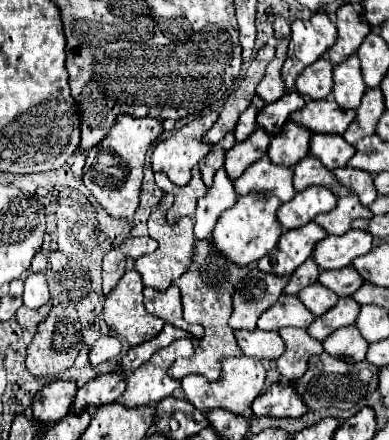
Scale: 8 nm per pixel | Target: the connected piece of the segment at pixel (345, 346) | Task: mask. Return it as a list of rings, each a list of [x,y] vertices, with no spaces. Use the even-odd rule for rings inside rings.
[[[349,325],[349,327],[341,327],[341,329],[333,331],[323,341],[323,347],[333,357],[357,363],[357,361],[365,359],[369,343],[363,339],[363,335],[359,333],[359,329],[355,325]]]

